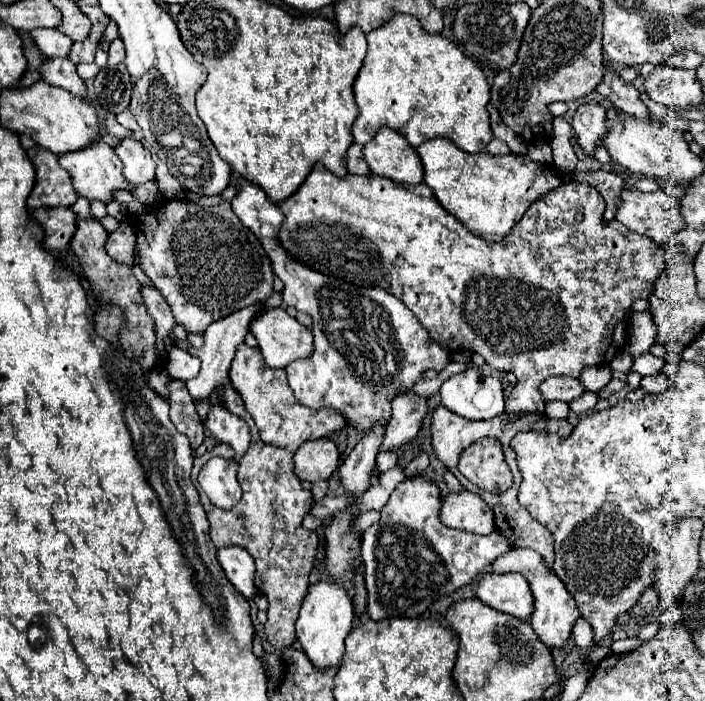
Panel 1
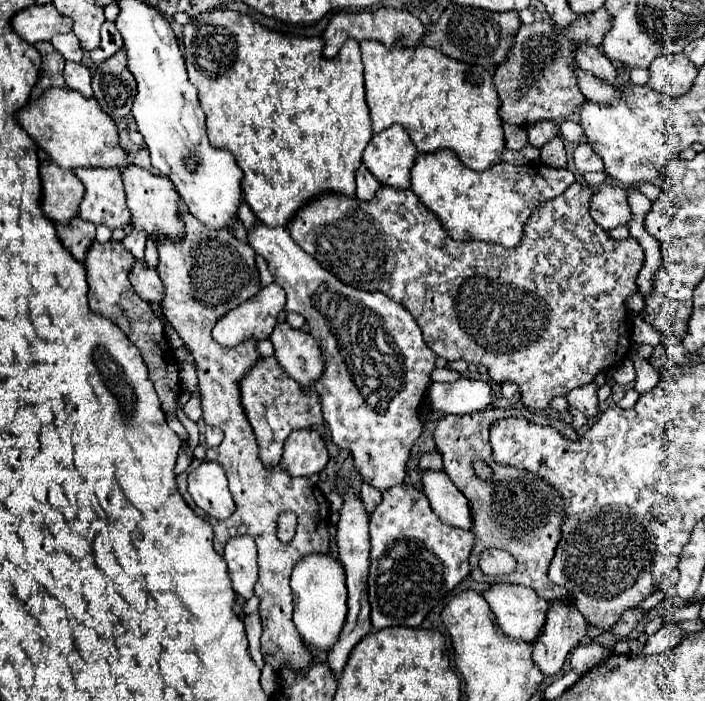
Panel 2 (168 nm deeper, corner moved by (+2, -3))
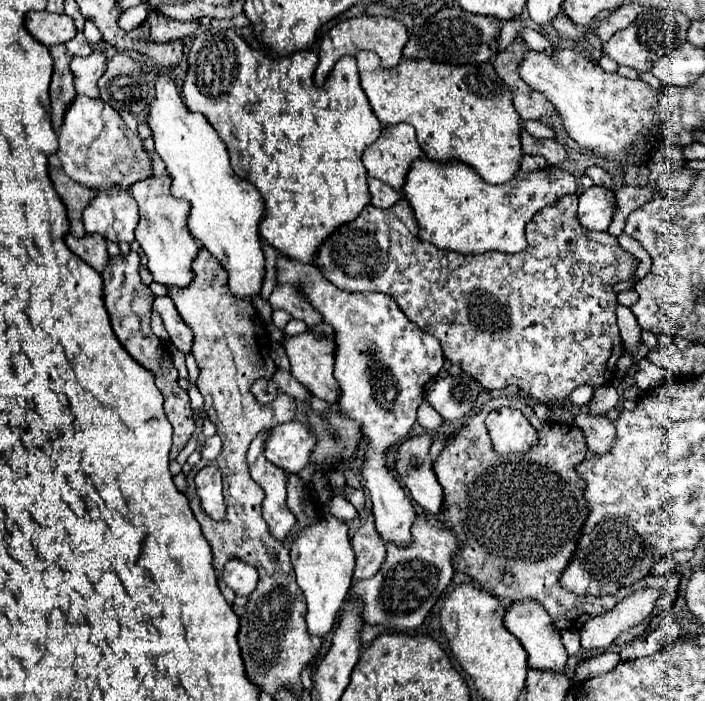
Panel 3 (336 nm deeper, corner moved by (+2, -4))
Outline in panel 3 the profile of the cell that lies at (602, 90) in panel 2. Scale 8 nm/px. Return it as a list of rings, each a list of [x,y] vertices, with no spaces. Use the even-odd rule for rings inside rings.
[[[526,27],[519,33],[518,36],[532,50],[542,52],[543,49],[545,52],[548,52],[548,54],[552,54],[552,52],[555,50],[555,47],[546,37],[542,36],[539,32],[531,28]]]

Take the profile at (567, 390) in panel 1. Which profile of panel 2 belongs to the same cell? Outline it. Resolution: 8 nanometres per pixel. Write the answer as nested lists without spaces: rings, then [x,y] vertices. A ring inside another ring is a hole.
[[[588,383],[584,387],[576,387],[574,391],[570,391],[566,395],[570,407],[582,411],[586,417],[596,417],[598,413],[598,397],[596,397],[598,385],[596,383]]]

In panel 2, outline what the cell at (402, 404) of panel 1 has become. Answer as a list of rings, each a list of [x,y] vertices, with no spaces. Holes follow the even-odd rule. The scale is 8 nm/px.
[[[362,479],[360,495],[362,495],[362,499],[364,499],[364,505],[368,507],[368,513],[372,513],[374,507],[376,507],[376,505],[380,503],[380,499],[382,499],[382,493],[380,493],[374,485],[370,485],[368,479]]]

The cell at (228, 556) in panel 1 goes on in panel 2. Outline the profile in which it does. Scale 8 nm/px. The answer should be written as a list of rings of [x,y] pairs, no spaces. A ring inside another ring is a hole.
[[[248,537],[230,539],[224,547],[232,587],[242,599],[250,599],[254,595],[254,583],[258,579],[256,555],[256,543]]]

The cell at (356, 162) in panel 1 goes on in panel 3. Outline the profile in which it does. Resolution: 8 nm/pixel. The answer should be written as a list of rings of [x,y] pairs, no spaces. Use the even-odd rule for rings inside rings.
[[[368,178],[368,188],[370,188],[370,194],[372,194],[372,204],[376,208],[392,208],[402,196],[400,192],[392,190],[390,186],[386,186],[384,182],[380,180],[374,180],[374,178]]]

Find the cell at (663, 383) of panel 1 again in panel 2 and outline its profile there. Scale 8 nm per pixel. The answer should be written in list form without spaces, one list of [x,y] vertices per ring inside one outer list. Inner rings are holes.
[[[634,359],[634,367],[636,367],[636,385],[634,385],[634,389],[638,393],[646,393],[646,391],[650,391],[658,385],[660,373],[646,359]]]

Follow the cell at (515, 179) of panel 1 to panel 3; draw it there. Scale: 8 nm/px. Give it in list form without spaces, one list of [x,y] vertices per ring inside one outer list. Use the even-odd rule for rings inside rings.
[[[418,158],[410,164],[402,188],[420,226],[420,238],[460,254],[504,252],[518,254],[526,248],[524,228],[532,216],[548,204],[576,192],[576,180],[570,172],[550,166],[538,172],[520,170],[508,184],[488,184],[466,164],[432,164],[428,158]]]

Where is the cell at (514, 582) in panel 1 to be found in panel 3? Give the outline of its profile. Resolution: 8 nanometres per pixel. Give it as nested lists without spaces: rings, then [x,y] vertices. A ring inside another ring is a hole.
[[[528,600],[528,604],[512,604],[508,608],[504,620],[506,620],[506,628],[524,646],[524,650],[528,654],[528,666],[530,668],[536,668],[536,670],[552,670],[552,672],[564,674],[566,660],[568,660],[568,652],[562,646],[560,632],[556,632],[556,628],[552,628],[552,620],[544,612],[544,608],[540,608],[534,600]]]

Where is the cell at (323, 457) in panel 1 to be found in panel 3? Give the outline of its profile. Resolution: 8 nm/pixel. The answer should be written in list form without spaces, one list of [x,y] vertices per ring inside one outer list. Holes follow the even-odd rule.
[[[302,422],[274,426],[264,442],[264,456],[288,474],[298,474],[310,460],[316,438]]]

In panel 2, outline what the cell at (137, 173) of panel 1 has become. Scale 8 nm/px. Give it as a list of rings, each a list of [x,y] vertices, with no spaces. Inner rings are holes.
[[[134,163],[124,165],[122,169],[122,181],[126,187],[126,197],[128,197],[128,209],[132,213],[132,221],[136,223],[136,227],[144,229],[148,233],[148,237],[156,237],[156,239],[180,239],[184,235],[184,227],[178,219],[180,209],[178,209],[178,191],[172,187],[168,177],[158,177],[154,173],[150,173],[144,167],[138,167]]]

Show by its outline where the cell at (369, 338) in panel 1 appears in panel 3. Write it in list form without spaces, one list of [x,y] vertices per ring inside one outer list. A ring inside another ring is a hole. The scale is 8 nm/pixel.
[[[280,256],[276,262],[276,272],[278,272],[278,282],[282,284],[296,284],[304,296],[312,302],[312,306],[322,312],[324,322],[332,324],[332,328],[336,330],[336,368],[334,368],[334,376],[340,382],[342,388],[342,396],[338,400],[338,408],[342,410],[344,416],[358,420],[362,424],[364,430],[364,440],[368,442],[366,446],[366,462],[362,464],[362,478],[364,478],[364,488],[370,492],[370,502],[372,502],[372,512],[374,512],[374,524],[376,524],[376,532],[378,536],[384,540],[384,544],[394,544],[394,546],[406,546],[412,544],[412,524],[416,518],[416,510],[410,502],[410,498],[406,496],[406,492],[402,490],[402,486],[398,484],[398,480],[394,478],[394,472],[390,468],[386,468],[384,456],[386,452],[396,446],[400,440],[408,438],[412,424],[416,422],[416,410],[422,404],[422,392],[424,392],[424,384],[428,380],[432,380],[440,368],[444,366],[444,356],[442,356],[442,348],[440,342],[420,330],[416,324],[412,324],[404,312],[400,310],[400,306],[384,294],[360,294],[360,292],[346,292],[336,288],[334,284],[330,284],[328,280],[324,280],[324,276],[318,272],[316,266],[306,266],[302,262],[294,262],[288,260],[286,256]]]

